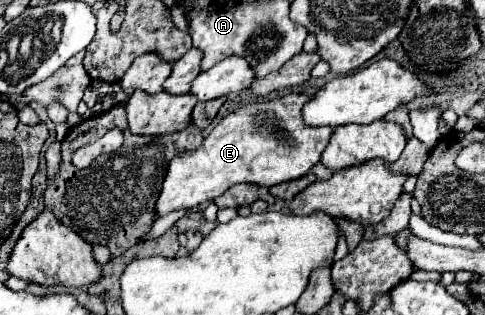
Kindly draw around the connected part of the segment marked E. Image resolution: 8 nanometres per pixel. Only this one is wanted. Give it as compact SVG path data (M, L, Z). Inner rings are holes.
M289 93L271 101L247 103L225 115L205 137L201 147L193 151L183 151L171 159L167 177L163 179L161 193L155 205L155 217L163 217L179 209L193 209L199 203L211 203L215 197L223 195L231 185L243 181L271 187L283 181L299 179L305 173L309 173L311 167L319 163L333 129L311 129L301 121L301 107L307 101L309 95ZM267 123L273 123L273 133L265 131ZM277 129L281 129L283 135L287 135L287 143L283 139L277 139Z

